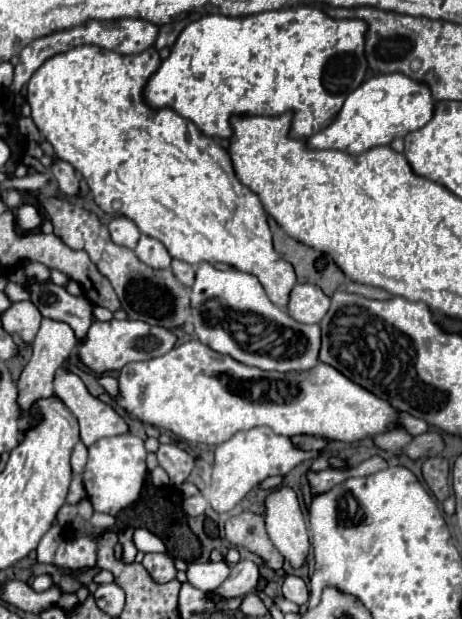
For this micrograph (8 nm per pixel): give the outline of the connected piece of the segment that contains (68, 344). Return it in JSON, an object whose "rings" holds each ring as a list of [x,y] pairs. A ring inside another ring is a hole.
{"rings":[[[43,319],[41,321],[41,329],[39,329],[35,341],[33,341],[31,361],[27,363],[27,367],[23,369],[23,373],[21,373],[21,377],[17,381],[17,387],[19,387],[19,405],[23,409],[29,409],[39,399],[55,397],[55,389],[53,389],[55,371],[65,365],[65,361],[69,359],[69,355],[71,355],[71,351],[73,351],[75,345],[77,345],[75,331],[67,323],[55,321],[55,319]]]}

